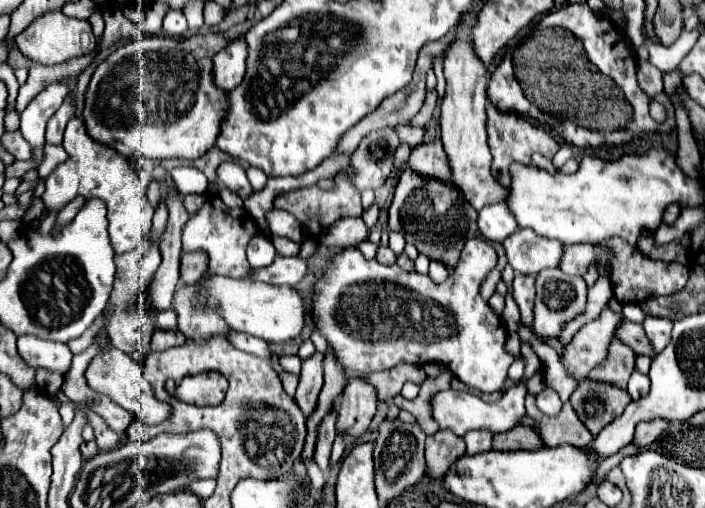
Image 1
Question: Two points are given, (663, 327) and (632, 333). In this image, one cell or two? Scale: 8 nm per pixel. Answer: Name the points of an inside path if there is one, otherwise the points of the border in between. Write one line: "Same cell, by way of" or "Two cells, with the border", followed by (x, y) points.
Two cells, with the border (642, 324), (643, 328), (645, 329), (645, 334), (647, 335), (648, 341), (651, 343), (652, 349), (656, 353)

